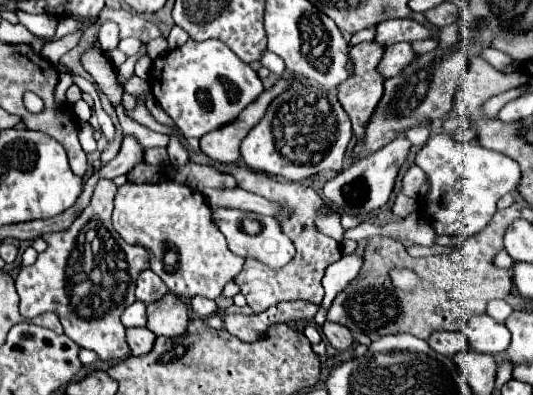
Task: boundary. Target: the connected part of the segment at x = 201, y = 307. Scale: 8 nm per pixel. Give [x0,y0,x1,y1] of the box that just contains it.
[190,296,216,318]

